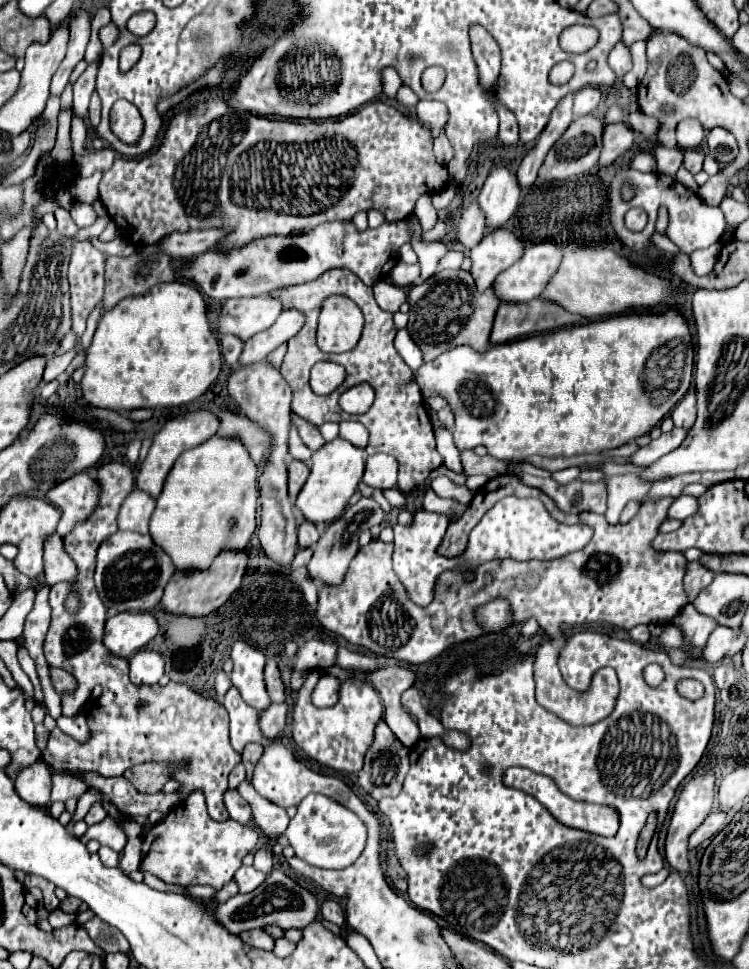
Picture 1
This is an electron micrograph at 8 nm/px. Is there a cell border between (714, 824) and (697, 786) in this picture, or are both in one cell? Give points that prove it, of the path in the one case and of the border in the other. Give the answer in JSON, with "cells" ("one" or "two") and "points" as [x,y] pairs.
{"cells":"two","points":[[690,851],[688,845],[691,834],[714,811]]}

